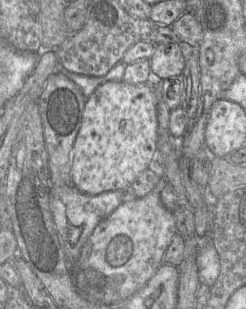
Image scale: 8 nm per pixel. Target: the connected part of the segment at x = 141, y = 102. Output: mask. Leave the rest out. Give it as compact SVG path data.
M107 81L85 102L71 157L71 184L88 195L123 190L153 165L157 147L157 90L154 84Z

